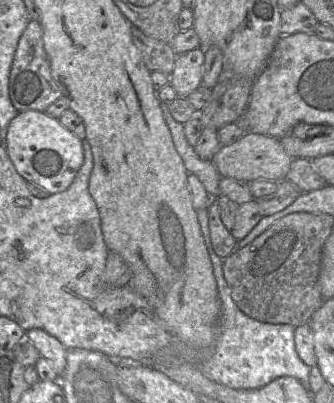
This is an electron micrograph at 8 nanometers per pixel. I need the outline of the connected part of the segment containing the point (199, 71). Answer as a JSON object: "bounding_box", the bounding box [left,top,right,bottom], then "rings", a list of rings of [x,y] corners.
{"bounding_box":[169,48,205,97],"rings":[[[199,48],[177,55],[169,84],[179,97],[187,97],[202,84],[204,60],[205,53]]]}

